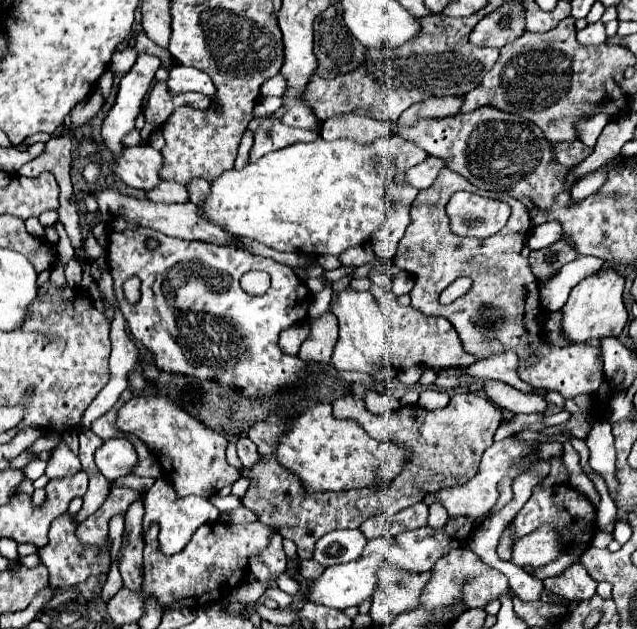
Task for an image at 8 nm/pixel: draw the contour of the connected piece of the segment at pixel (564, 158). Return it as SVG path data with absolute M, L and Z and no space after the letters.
M582 141L552 143L552 151L554 151L554 163L558 163L560 167L566 167L566 169L572 169L574 165L584 161L592 153L592 149L586 147Z

